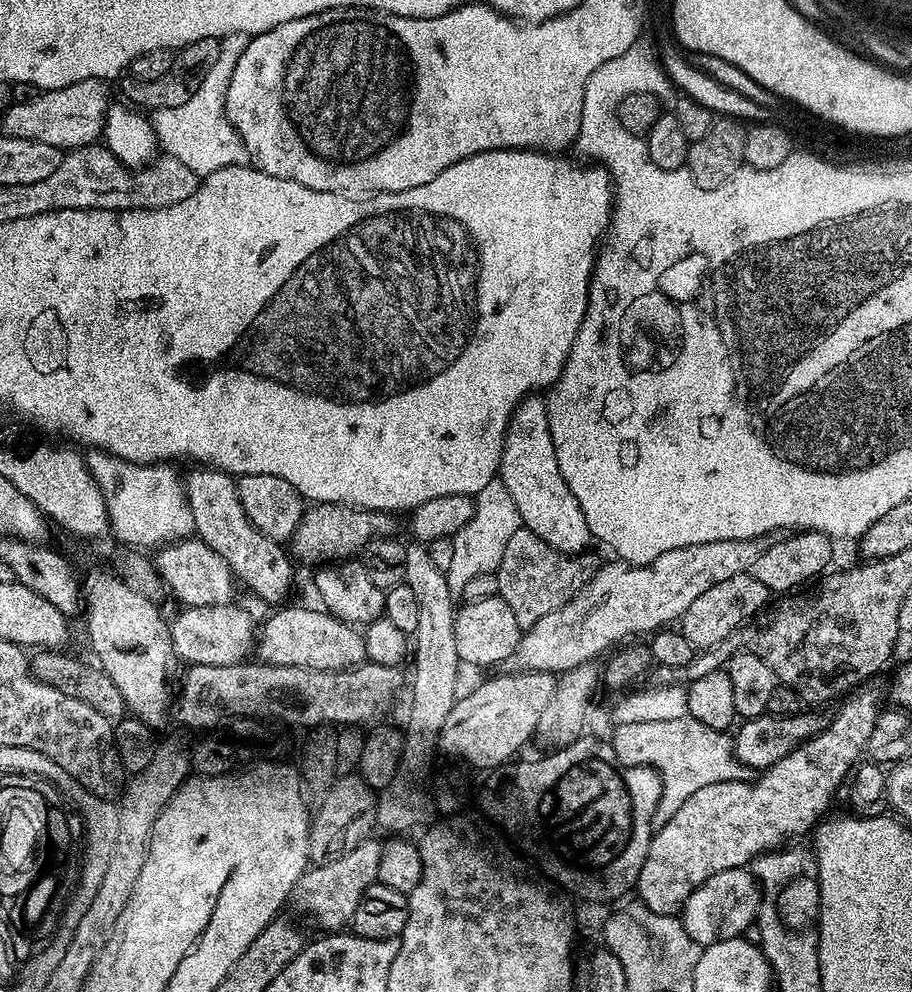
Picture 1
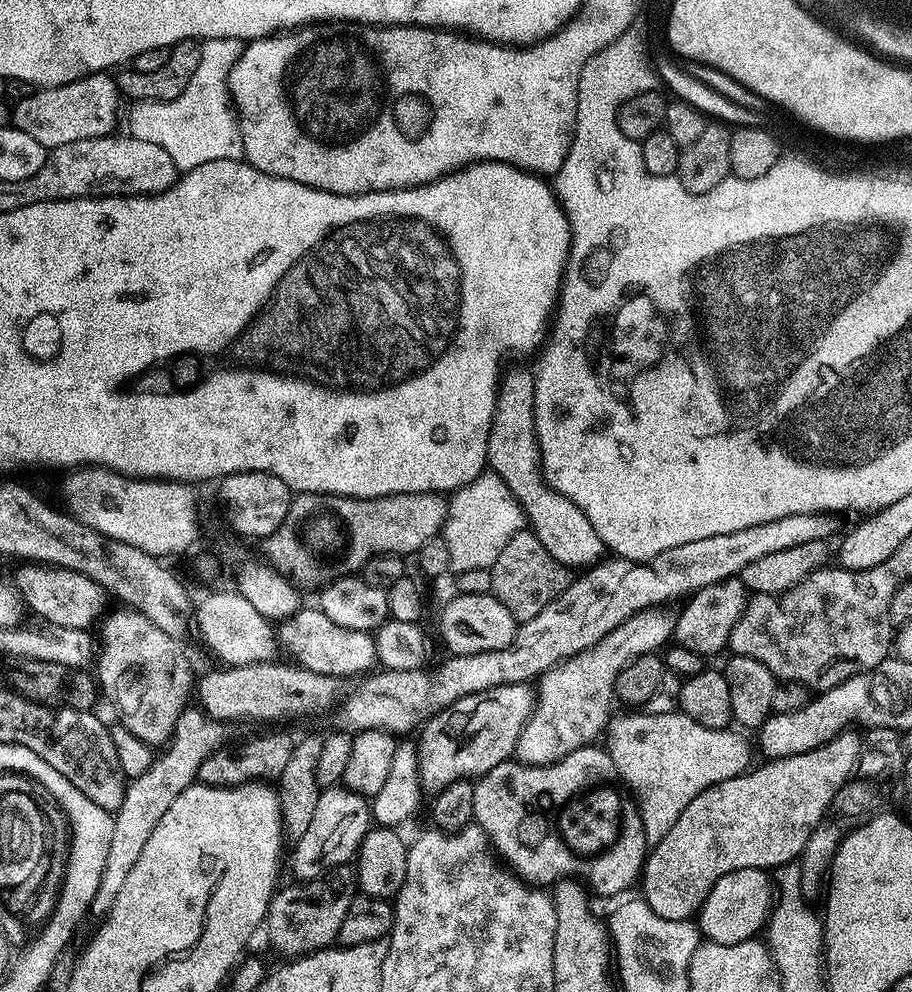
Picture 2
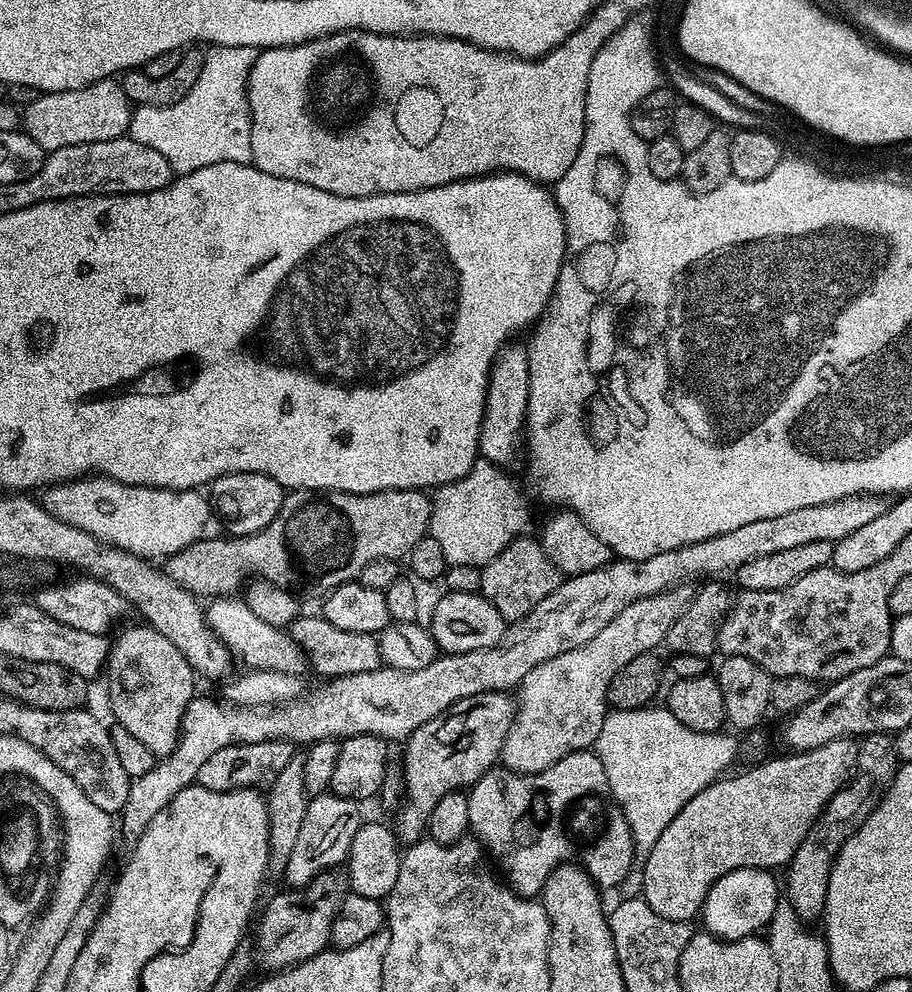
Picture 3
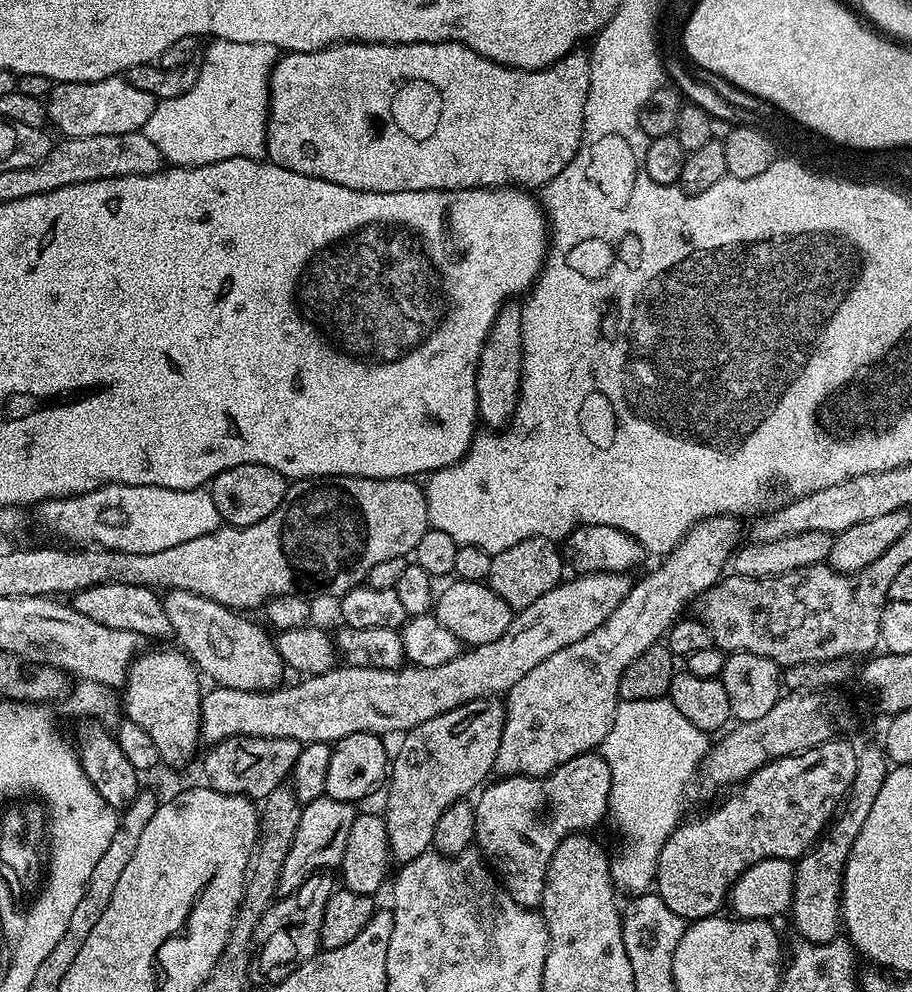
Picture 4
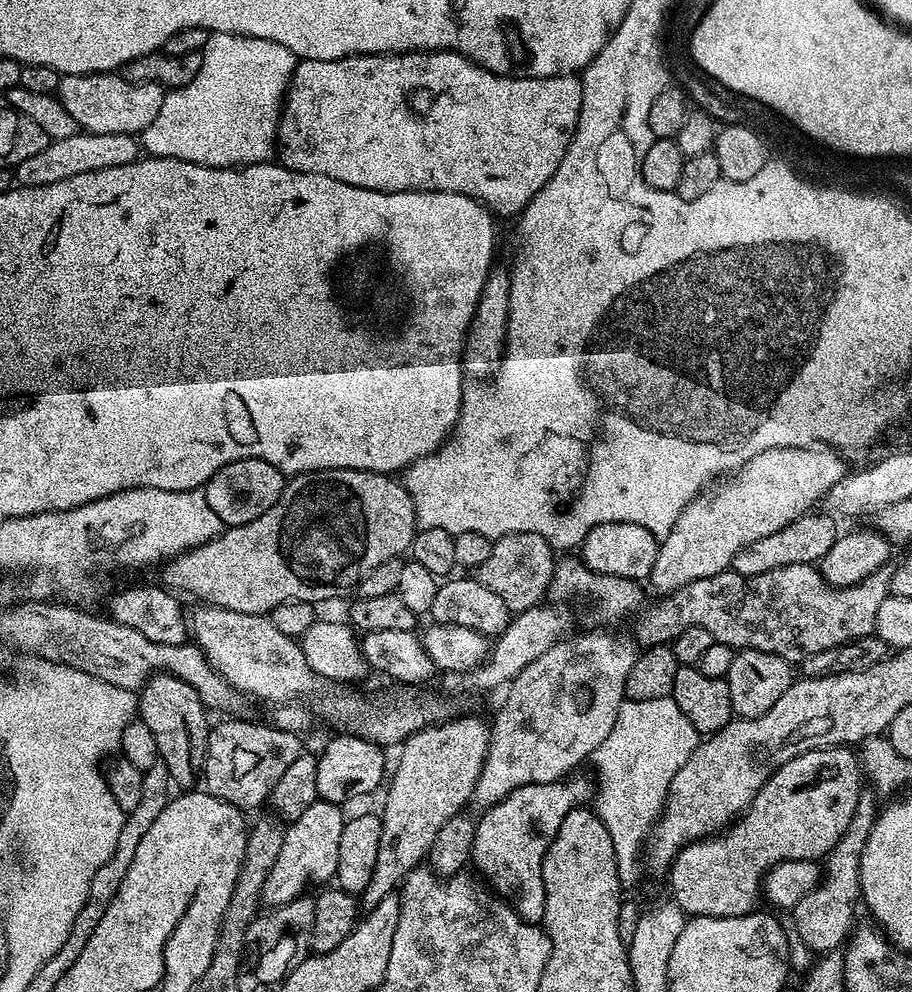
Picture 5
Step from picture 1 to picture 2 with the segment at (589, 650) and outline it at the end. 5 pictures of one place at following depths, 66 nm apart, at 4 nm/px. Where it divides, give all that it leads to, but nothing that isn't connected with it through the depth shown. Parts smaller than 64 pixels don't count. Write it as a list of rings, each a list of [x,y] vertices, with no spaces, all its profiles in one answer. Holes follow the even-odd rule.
[[[823,512],[790,514],[790,518],[762,522],[762,526],[750,526],[734,534],[714,534],[714,538],[698,538],[698,542],[682,542],[682,546],[674,546],[647,562],[633,562],[619,558],[608,558],[612,560],[605,559],[603,562],[597,562],[583,574],[577,575],[580,577],[577,580],[575,577],[566,591],[558,598],[554,598],[554,602],[550,602],[550,606],[538,610],[534,618],[523,621],[517,627],[516,637],[512,639],[510,646],[482,654],[449,655],[448,661],[433,674],[432,680],[427,676],[427,671],[419,668],[401,672],[379,671],[381,673],[378,676],[377,674],[371,675],[368,678],[370,680],[365,682],[364,689],[349,700],[344,716],[356,730],[377,728],[380,732],[401,734],[400,732],[408,732],[411,728],[419,729],[422,719],[429,715],[428,707],[432,707],[432,710],[448,708],[455,700],[466,694],[478,694],[494,686],[535,681],[560,661],[569,660],[574,654],[585,652],[587,648],[594,646],[602,638],[606,638],[610,630],[622,626],[624,620],[639,612],[646,612],[649,608],[668,606],[671,600],[683,601],[694,593],[702,591],[706,586],[714,586],[722,583],[723,580],[739,577],[742,569],[750,566],[750,562],[758,562],[758,558],[763,558],[766,554],[775,554],[778,550],[786,550],[790,546],[802,546],[805,542],[818,542],[832,538],[836,532],[836,524],[832,520],[835,519]]]

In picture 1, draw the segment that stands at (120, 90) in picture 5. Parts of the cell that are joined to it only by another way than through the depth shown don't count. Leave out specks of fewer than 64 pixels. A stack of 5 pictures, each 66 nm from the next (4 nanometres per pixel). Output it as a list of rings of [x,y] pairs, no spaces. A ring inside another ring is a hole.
[[[83,80],[74,82],[65,88],[49,88],[41,91],[34,102],[13,102],[4,113],[3,135],[46,142],[46,146],[54,146],[61,150],[84,148],[87,144],[95,144],[101,139],[110,101],[108,101],[109,85],[103,80]]]

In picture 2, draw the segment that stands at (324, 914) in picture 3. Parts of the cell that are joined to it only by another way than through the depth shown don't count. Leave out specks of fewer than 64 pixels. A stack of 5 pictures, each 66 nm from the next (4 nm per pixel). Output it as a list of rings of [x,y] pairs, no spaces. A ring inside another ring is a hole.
[[[351,863],[340,864],[337,868],[324,873],[315,880],[292,882],[289,888],[281,887],[268,904],[266,917],[266,932],[268,928],[268,940],[280,952],[285,952],[285,957],[299,958],[307,956],[310,952],[318,952],[337,943],[342,922],[346,918],[346,910],[350,910],[352,899],[358,895],[358,879]]]

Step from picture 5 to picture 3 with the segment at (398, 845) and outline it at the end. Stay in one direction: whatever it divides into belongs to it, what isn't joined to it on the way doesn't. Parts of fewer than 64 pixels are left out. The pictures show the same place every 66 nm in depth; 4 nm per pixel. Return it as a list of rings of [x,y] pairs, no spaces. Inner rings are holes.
[[[483,692],[454,702],[442,714],[430,718],[408,737],[404,748],[406,799],[395,813],[394,831],[401,841],[415,842],[425,835],[428,819],[442,794],[471,789],[482,774],[497,767],[518,707],[508,692]]]

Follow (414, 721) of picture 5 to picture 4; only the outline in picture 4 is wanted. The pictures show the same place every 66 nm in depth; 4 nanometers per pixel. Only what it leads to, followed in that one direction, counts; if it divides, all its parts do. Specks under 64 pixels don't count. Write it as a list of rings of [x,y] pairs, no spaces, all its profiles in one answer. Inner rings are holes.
[[[186,590],[165,591],[162,599],[166,618],[170,618],[172,636],[177,640],[175,643],[205,677],[208,675],[212,679],[213,685],[247,692],[267,692],[281,683],[280,671],[285,671],[286,665],[273,637],[268,637],[258,625],[247,620],[244,617],[247,615]]]

